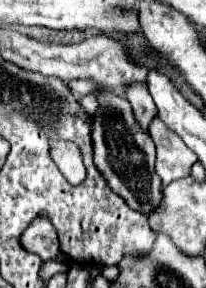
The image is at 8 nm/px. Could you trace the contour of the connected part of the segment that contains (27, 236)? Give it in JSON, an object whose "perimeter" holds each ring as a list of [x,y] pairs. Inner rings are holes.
{"perimeter":[[[36,218],[32,222],[32,226],[28,226],[24,230],[24,234],[20,236],[20,244],[28,252],[38,254],[42,260],[54,260],[54,256],[60,252],[60,246],[56,240],[56,230],[44,218]]]}

